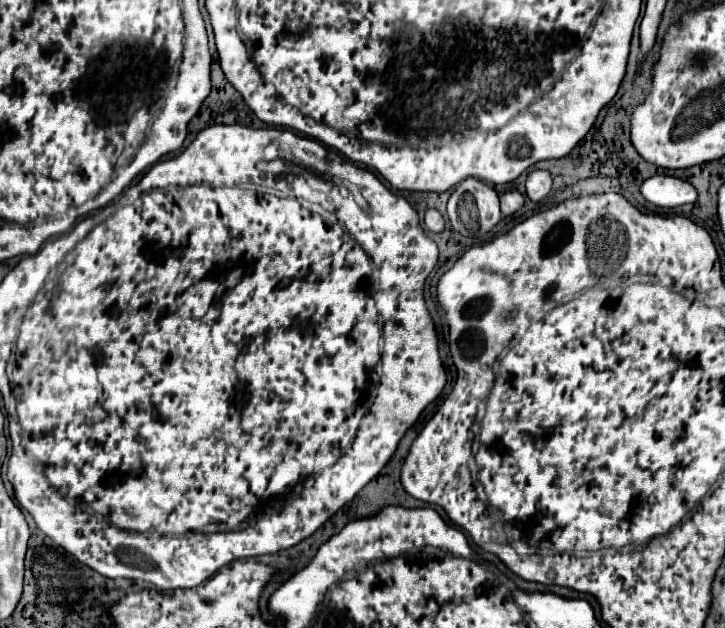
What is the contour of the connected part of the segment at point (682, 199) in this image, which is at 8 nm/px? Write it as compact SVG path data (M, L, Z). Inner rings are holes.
M657 174L641 184L641 194L655 206L675 208L683 204L695 204L697 190L687 180Z

